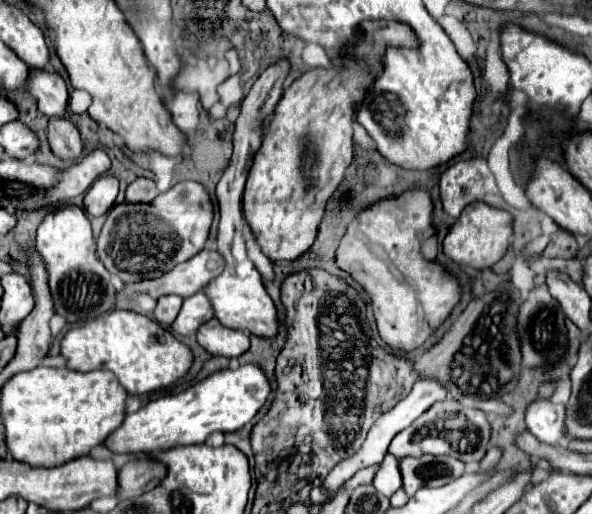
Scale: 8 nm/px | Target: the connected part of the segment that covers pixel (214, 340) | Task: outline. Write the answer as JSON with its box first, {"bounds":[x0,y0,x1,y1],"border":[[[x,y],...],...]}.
{"bounds":[197,317,249,357],"border":[[[215,317],[203,323],[197,331],[197,343],[215,357],[239,357],[249,349],[249,335],[245,331],[229,329]]]}

